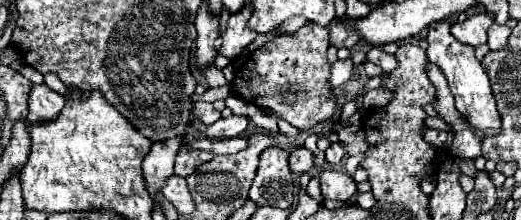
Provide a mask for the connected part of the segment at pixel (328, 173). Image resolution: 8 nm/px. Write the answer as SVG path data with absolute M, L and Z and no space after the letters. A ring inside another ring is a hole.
M327 168L319 174L319 178L321 178L321 194L325 198L339 200L339 202L349 202L357 192L355 180L345 172Z

